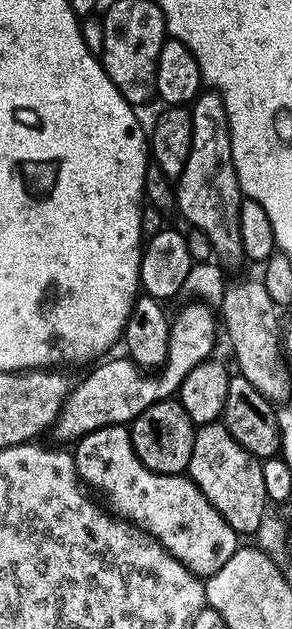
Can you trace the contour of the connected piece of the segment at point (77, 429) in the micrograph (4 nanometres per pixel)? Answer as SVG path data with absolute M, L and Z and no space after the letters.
M192 301L192 304L182 308L180 316L177 319L175 316L168 328L168 359L163 367L159 368L157 375L160 376L157 379L152 376L155 374L145 373L127 357L108 357L97 362L91 368L93 371L77 387L75 384L69 390L68 398L64 400L54 424L57 437L62 442L71 444L83 439L91 431L131 424L133 419L137 419L159 399L173 398L179 392L182 381L186 381L186 373L190 373L194 365L213 358L216 327L218 331L218 315L211 306Z

